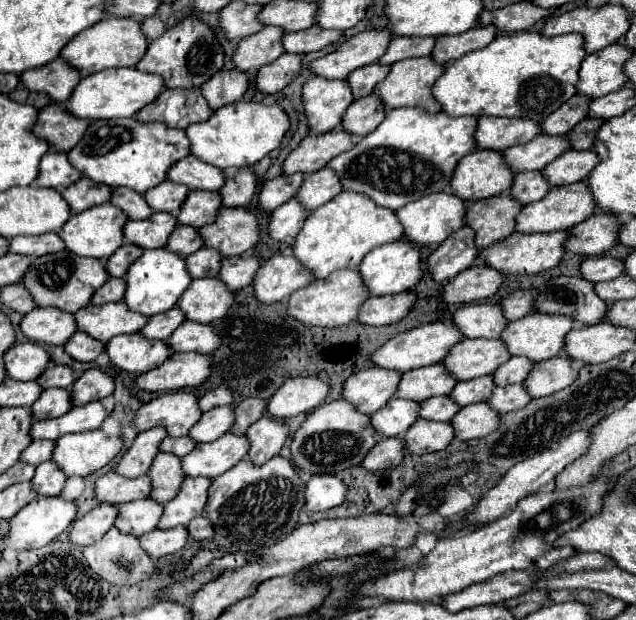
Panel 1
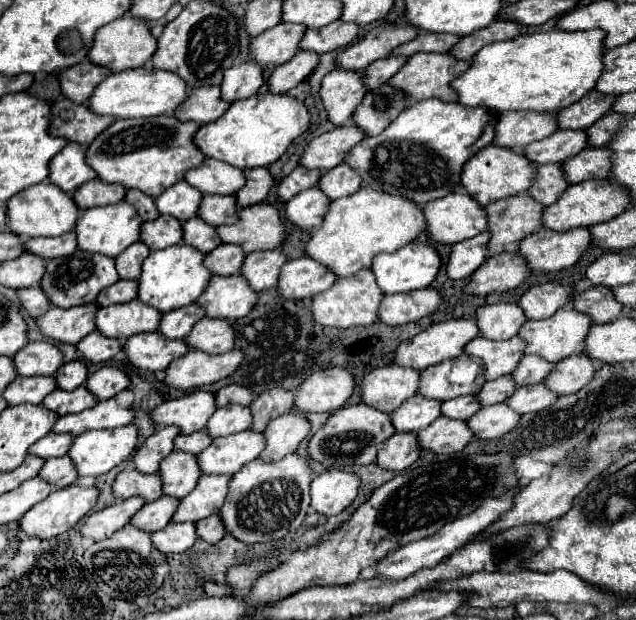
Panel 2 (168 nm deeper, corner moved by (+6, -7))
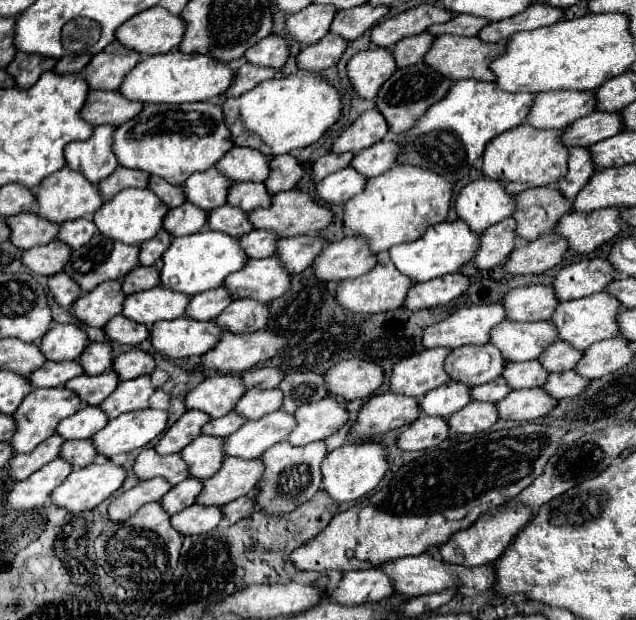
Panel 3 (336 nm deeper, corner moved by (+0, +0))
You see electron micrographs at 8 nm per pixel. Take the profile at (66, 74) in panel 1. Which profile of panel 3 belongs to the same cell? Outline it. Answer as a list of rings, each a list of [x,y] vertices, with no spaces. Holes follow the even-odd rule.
[[[112,42],[104,52],[98,52],[88,68],[84,68],[84,76],[92,90],[118,90],[124,82],[126,74],[138,64],[142,56],[118,42]]]

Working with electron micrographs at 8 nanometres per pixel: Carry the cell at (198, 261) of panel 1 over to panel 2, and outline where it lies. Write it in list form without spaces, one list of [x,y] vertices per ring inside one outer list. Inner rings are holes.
[[[218,245],[204,257],[204,267],[212,275],[236,275],[244,261],[244,251],[240,245]]]

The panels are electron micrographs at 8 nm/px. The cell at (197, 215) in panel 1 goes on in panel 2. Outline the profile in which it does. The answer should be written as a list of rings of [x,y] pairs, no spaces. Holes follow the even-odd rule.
[[[204,195],[202,207],[198,207],[198,217],[206,223],[212,223],[212,227],[220,227],[236,223],[236,211],[238,207],[234,195]]]

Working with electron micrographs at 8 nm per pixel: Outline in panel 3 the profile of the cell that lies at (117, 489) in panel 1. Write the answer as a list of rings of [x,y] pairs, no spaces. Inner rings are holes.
[[[144,448],[138,454],[138,458],[134,462],[134,472],[136,472],[138,480],[150,480],[150,478],[162,476],[172,486],[176,486],[178,482],[182,482],[190,476],[188,466],[180,454],[160,456],[154,448]]]

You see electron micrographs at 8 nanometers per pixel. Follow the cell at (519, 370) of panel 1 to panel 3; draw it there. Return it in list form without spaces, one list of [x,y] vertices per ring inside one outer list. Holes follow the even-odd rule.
[[[562,340],[562,342],[552,344],[538,360],[542,362],[542,366],[548,372],[562,372],[562,370],[576,368],[576,364],[580,362],[582,354],[584,352],[572,348],[572,344],[564,344],[564,340]]]

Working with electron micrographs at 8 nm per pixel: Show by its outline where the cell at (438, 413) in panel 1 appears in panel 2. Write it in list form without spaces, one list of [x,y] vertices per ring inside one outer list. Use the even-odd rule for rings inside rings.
[[[474,395],[456,397],[456,399],[444,401],[444,403],[440,405],[442,417],[448,417],[448,419],[462,419],[462,421],[466,421],[468,417],[472,417],[478,409],[480,409],[480,405],[478,405],[478,401],[474,399]]]

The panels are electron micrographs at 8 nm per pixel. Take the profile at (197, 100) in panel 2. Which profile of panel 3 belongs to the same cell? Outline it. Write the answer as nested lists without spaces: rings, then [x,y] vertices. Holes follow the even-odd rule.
[[[244,62],[240,68],[236,68],[236,78],[234,78],[234,84],[226,90],[226,98],[240,96],[240,94],[252,90],[256,84],[270,80],[278,74],[280,74],[280,70],[276,70],[276,68],[260,68],[260,66]]]

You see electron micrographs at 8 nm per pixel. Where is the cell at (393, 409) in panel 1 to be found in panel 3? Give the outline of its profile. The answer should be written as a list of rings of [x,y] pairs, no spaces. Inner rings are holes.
[[[452,380],[444,386],[438,386],[438,388],[430,390],[428,396],[422,396],[420,398],[420,408],[428,416],[448,418],[470,402],[472,402],[470,388],[466,384],[460,384],[460,382]]]

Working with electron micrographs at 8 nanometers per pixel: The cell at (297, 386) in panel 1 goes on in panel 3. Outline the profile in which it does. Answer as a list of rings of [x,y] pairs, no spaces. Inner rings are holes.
[[[352,358],[332,366],[324,378],[332,396],[356,400],[368,398],[376,388],[384,384],[384,370],[376,362]]]

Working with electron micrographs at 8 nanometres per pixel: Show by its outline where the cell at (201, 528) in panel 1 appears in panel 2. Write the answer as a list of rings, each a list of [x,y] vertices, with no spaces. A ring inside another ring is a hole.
[[[210,515],[210,517],[200,519],[196,523],[196,533],[206,543],[218,543],[222,539],[222,535],[224,535],[224,525],[222,525],[218,515]]]

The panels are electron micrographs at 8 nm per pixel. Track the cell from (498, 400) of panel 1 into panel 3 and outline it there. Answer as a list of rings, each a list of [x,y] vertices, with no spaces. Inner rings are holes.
[[[566,370],[566,372],[552,372],[544,388],[550,396],[554,396],[556,400],[562,400],[562,398],[572,398],[580,394],[588,384],[590,382],[584,380],[580,374],[576,374],[574,370]]]

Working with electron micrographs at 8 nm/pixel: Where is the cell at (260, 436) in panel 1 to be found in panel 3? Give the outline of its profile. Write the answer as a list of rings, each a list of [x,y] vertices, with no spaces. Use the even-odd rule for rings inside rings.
[[[328,396],[320,402],[304,404],[294,412],[294,416],[298,418],[298,426],[288,436],[288,442],[294,446],[326,440],[348,422],[346,406],[334,396]]]

